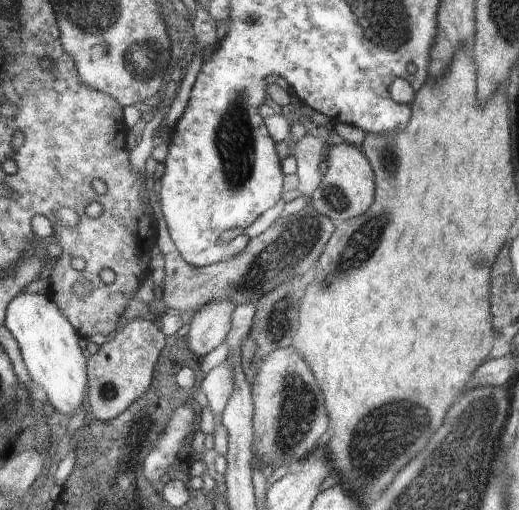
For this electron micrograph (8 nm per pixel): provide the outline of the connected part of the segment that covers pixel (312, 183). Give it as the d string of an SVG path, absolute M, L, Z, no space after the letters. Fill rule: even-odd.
M305 134L293 148L299 179L297 191L306 197L311 196L321 182L322 175L319 173L318 164L324 160L326 145L319 138Z

